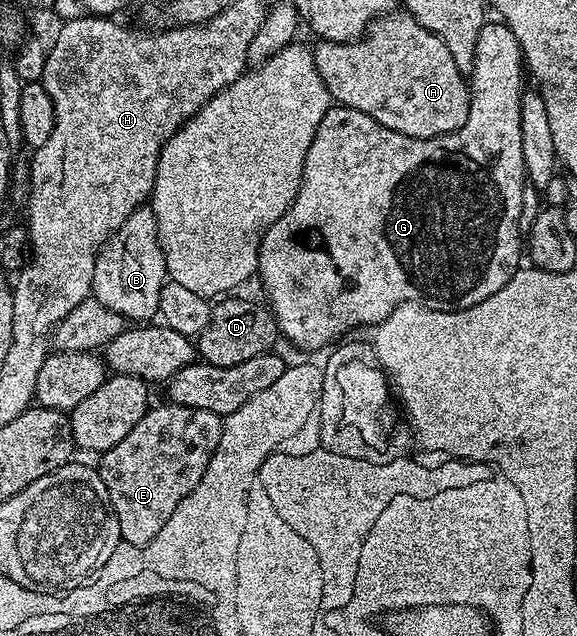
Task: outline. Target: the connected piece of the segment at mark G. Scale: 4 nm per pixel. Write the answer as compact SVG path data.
M504 21L485 22L484 28L478 35L478 45L474 55L474 69L470 76L470 98L472 104L468 110L466 121L457 131L453 131L450 135L439 135L433 139L411 139L402 133L394 133L394 129L386 129L386 125L382 125L378 121L374 121L374 117L370 117L366 113L358 113L358 109L350 109L333 105L326 113L326 117L322 117L322 125L318 125L318 133L314 133L314 141L310 145L310 149L306 155L304 162L304 176L300 182L298 193L294 197L294 201L290 205L290 209L286 209L286 213L282 213L282 217L278 217L278 221L274 221L274 225L270 225L268 230L264 232L260 239L260 265L258 268L258 280L264 286L264 291L268 294L266 300L267 306L276 317L276 330L281 336L284 335L296 347L301 347L304 351L316 351L319 347L324 347L327 343L335 344L347 331L355 329L359 323L377 323L383 324L386 317L390 317L390 313L394 313L394 309L403 303L421 303L424 307L433 307L435 311L461 311L467 307L478 305L478 301L486 301L486 297L490 297L494 293L498 293L498 289L502 289L502 285L506 285L506 281L510 281L510 277L521 266L520 255L522 259L522 234L519 229L519 214L522 208L522 191L526 186L526 176L524 174L524 162L522 161L522 117L520 116L520 96L522 94L522 86L520 87L520 78L526 75L526 67L524 56L520 50L520 42L518 37L514 37L514 33Z

